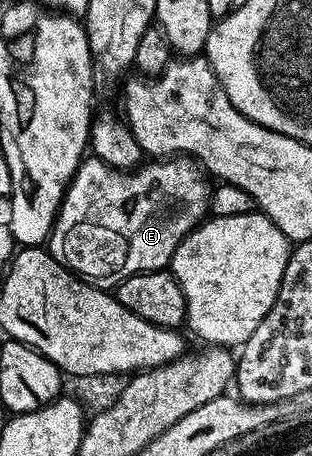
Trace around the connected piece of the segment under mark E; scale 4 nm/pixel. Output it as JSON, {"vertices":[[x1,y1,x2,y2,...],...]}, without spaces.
{"vertices":[[86,157,77,166,77,172,74,173,73,179,69,182,68,187,65,188,65,195,61,199,61,208,57,210,57,219,53,222,52,231,49,232,47,249,55,257,55,261,64,263,68,271,73,272,73,274,85,280,85,282,92,283,93,286,102,289,116,288,117,284,124,279,140,272,166,270,170,266,172,255,175,253,175,249,179,246,181,240,200,226,206,216,210,214,210,194,211,183,207,178,206,172,194,160,188,157,161,157,156,161,142,162,140,167,131,171,120,171,111,165,107,165,101,159]]}

